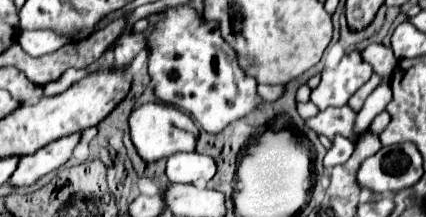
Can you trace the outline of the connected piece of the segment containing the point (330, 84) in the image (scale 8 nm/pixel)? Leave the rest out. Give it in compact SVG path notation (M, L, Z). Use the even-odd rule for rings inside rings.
M360 51L342 57L334 69L322 71L320 85L311 91L310 101L320 111L328 107L341 107L372 75L372 67L362 59Z

